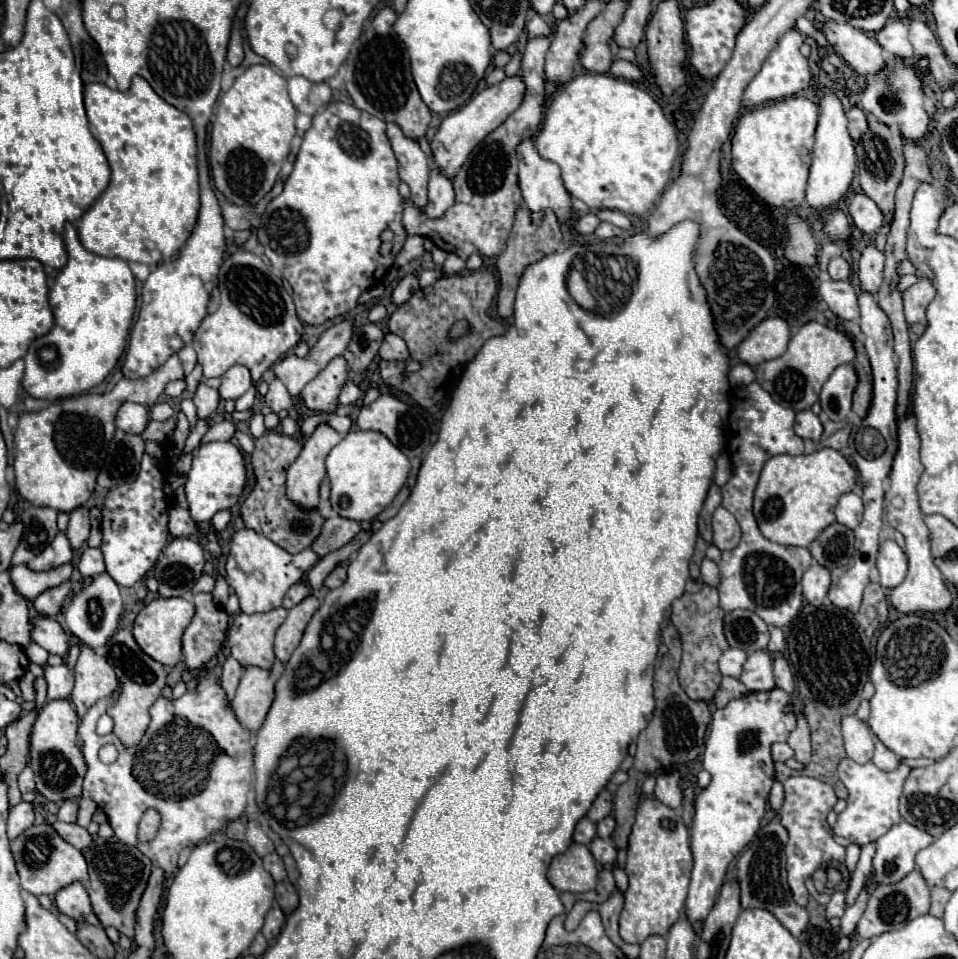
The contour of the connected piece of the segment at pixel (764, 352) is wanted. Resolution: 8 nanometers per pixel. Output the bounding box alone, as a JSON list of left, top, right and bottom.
[737,317,791,367]

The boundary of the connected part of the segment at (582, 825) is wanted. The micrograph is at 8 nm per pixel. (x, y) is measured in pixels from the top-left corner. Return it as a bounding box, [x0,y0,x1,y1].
[573,817,595,845]

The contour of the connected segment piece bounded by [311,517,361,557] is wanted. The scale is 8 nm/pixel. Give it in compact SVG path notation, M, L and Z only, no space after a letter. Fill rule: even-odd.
M331 517L323 523L321 533L319 533L317 541L313 541L311 549L319 557L323 557L323 555L337 551L343 545L347 545L359 531L361 531L361 527L359 527L357 521L351 521L351 519L345 519L345 517Z

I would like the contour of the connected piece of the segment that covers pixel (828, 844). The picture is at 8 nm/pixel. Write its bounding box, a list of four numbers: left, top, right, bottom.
[781,775,845,907]

